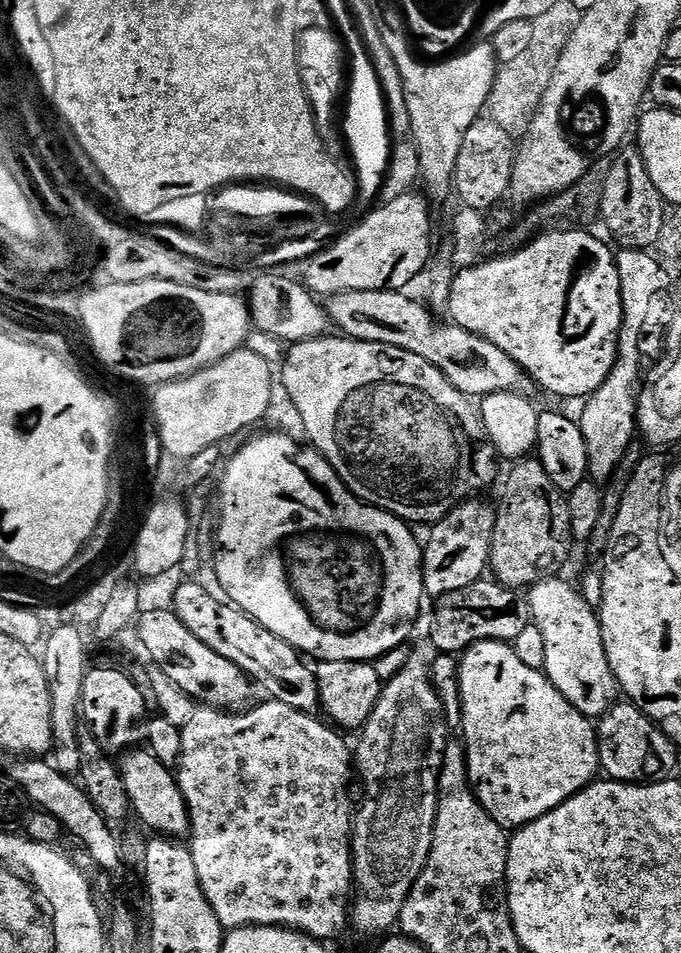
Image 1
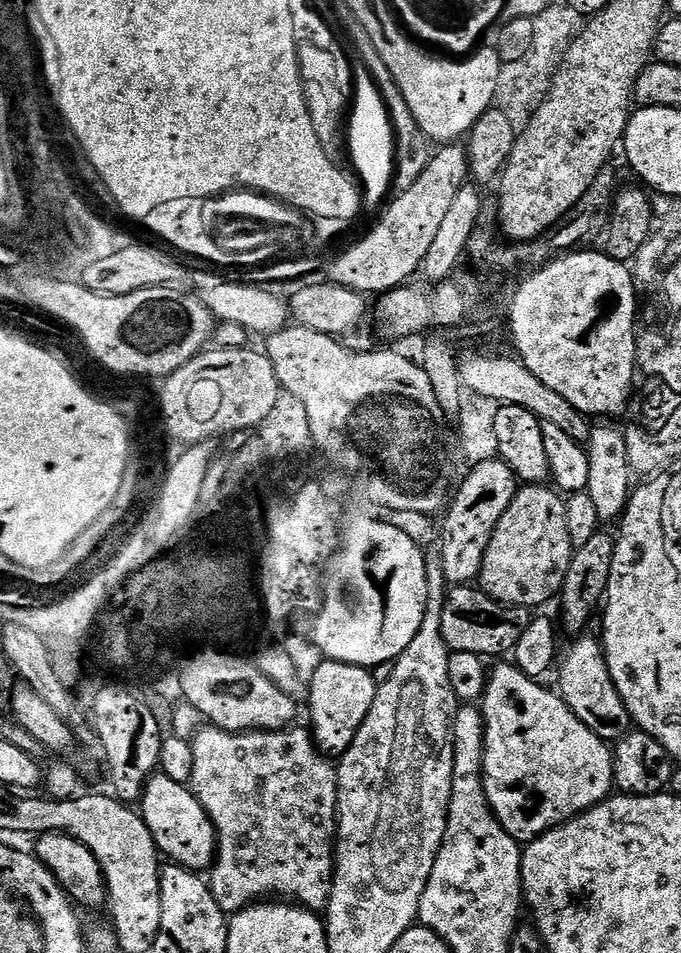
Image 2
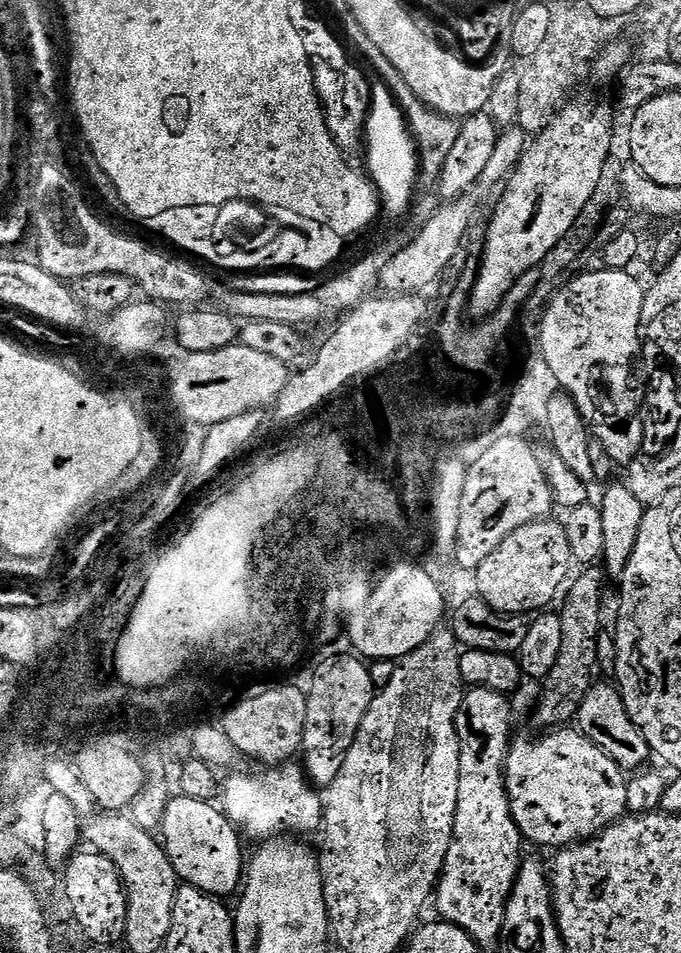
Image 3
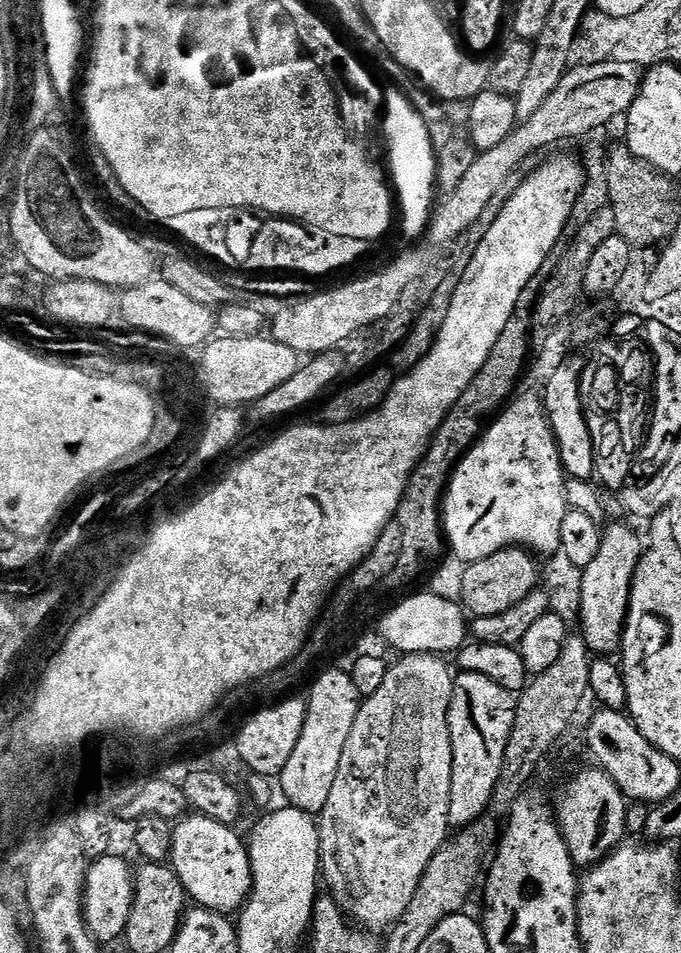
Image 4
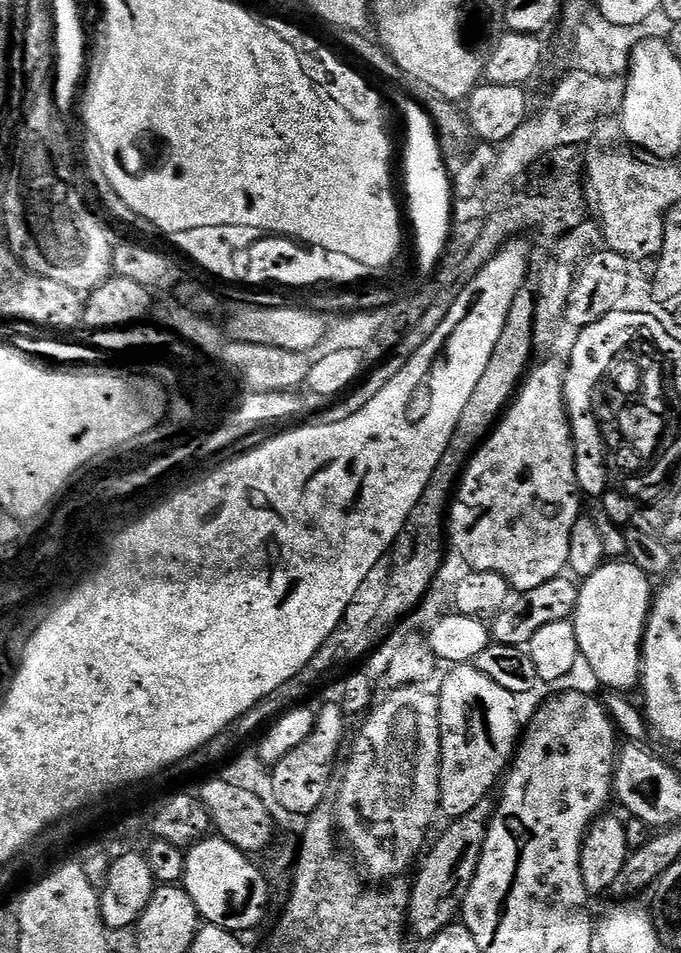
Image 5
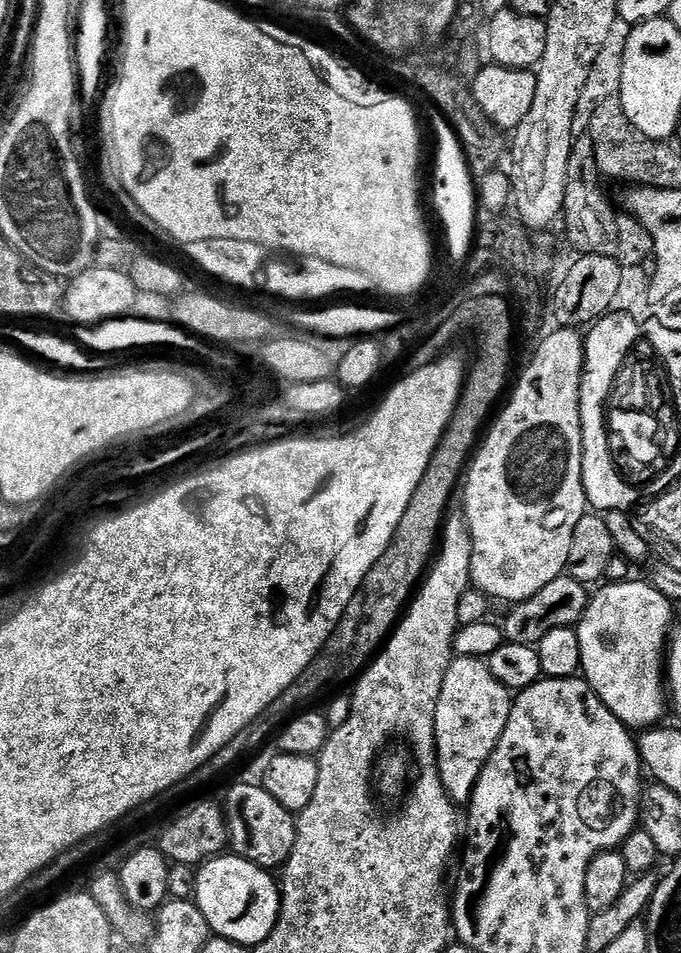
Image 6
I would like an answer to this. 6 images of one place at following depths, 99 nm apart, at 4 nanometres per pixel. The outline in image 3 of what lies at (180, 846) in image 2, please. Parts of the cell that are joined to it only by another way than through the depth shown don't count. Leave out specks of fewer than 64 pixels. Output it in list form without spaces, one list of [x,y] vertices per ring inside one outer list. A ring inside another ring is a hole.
[[[176,794],[165,808],[162,825],[164,850],[177,877],[206,894],[228,898],[232,891],[235,893],[241,887],[246,872],[246,852],[244,856],[240,840],[241,833],[215,803]]]

